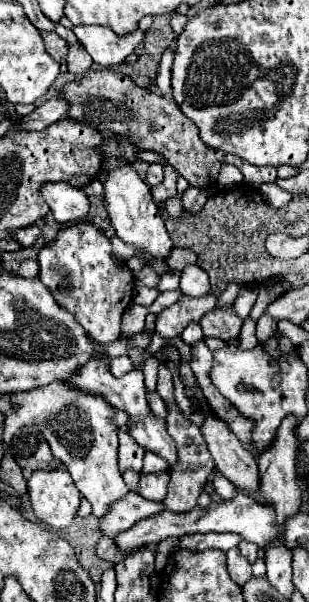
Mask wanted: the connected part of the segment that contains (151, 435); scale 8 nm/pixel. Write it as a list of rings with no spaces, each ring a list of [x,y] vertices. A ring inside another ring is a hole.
[[[153,334],[150,344],[145,349],[145,357],[141,367],[129,371],[127,375],[123,375],[121,379],[115,379],[107,367],[107,359],[91,359],[89,363],[83,365],[83,369],[79,369],[77,375],[73,375],[71,379],[67,379],[67,383],[75,385],[77,389],[83,389],[83,391],[89,391],[89,393],[99,393],[103,395],[113,407],[117,407],[119,411],[127,413],[129,415],[129,423],[127,423],[127,431],[131,433],[131,437],[143,445],[147,451],[155,451],[159,453],[167,463],[175,463],[177,461],[177,449],[175,449],[175,441],[171,441],[171,435],[167,433],[165,429],[165,421],[161,417],[157,417],[147,399],[145,399],[145,384],[144,384],[144,373],[143,369],[145,361],[151,353],[155,353],[168,342],[168,339],[163,339],[157,334]]]

